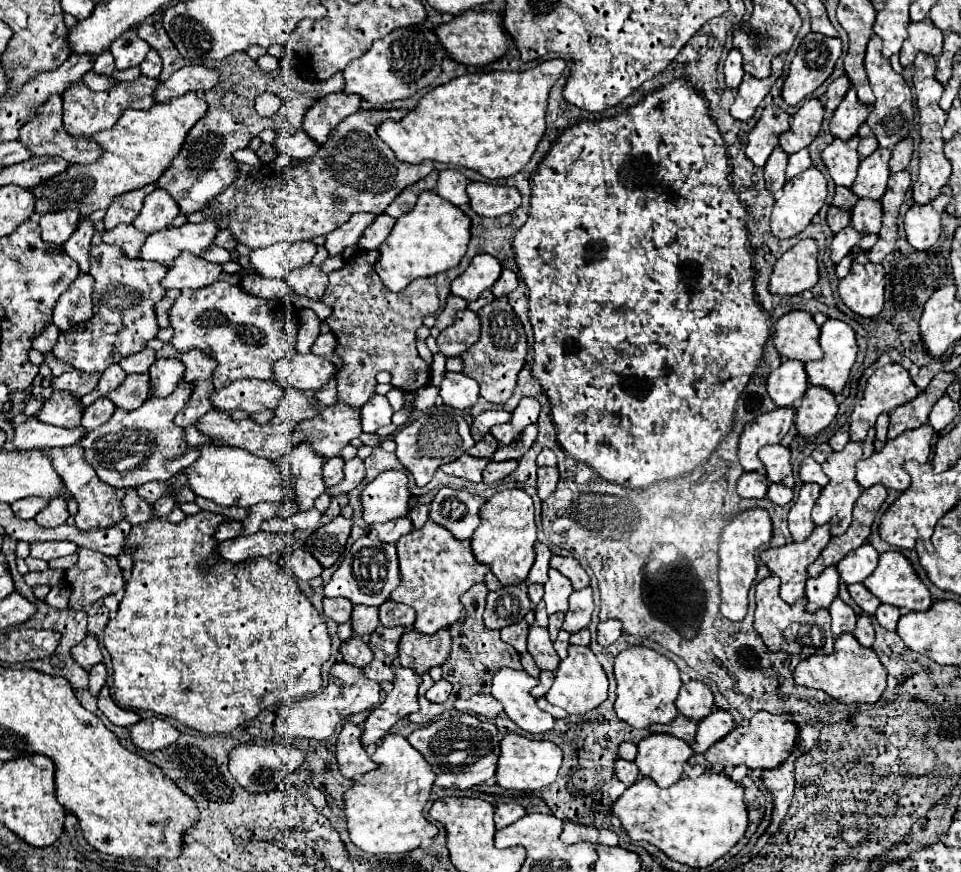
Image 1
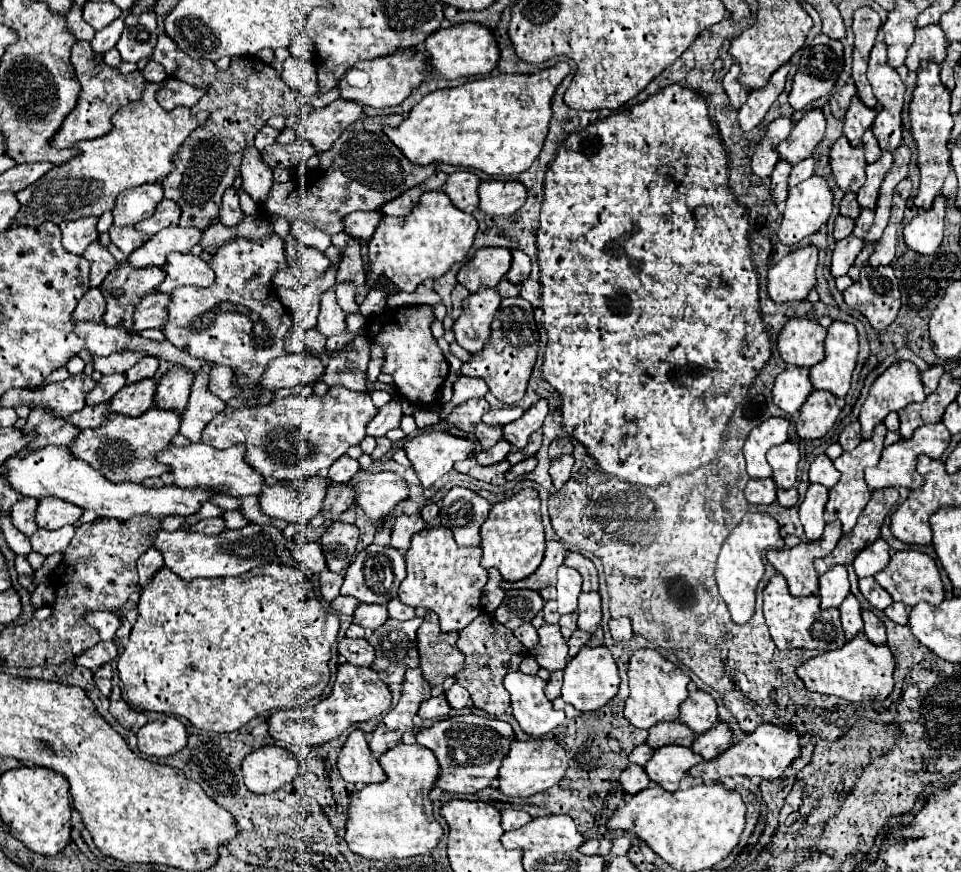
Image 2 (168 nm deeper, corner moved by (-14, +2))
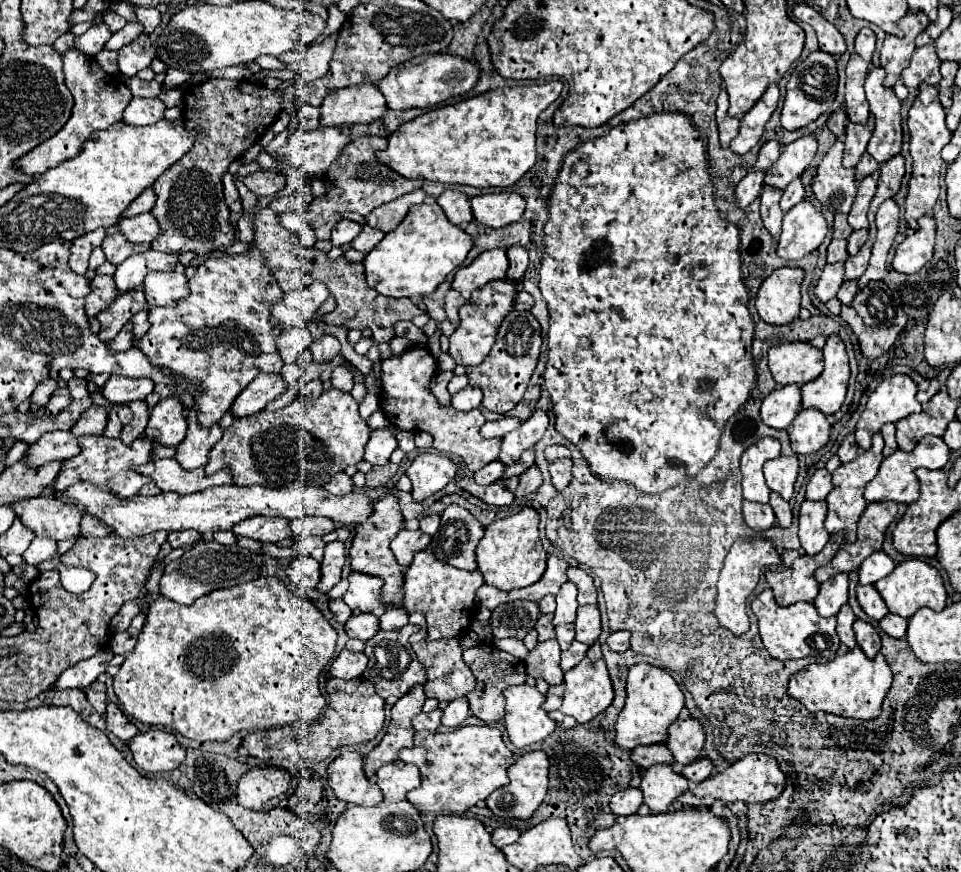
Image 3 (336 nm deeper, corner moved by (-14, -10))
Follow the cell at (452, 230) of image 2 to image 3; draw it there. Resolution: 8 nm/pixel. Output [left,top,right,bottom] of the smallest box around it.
[364,202,472,298]

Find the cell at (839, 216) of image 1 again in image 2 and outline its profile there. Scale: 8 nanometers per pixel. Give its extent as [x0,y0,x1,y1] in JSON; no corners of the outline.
[834,216,854,240]

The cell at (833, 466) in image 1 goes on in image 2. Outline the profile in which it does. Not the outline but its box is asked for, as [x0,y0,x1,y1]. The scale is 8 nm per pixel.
[824,424,886,534]

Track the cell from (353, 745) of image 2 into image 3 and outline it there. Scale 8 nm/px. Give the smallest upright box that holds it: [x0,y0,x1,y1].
[328,750,382,806]

